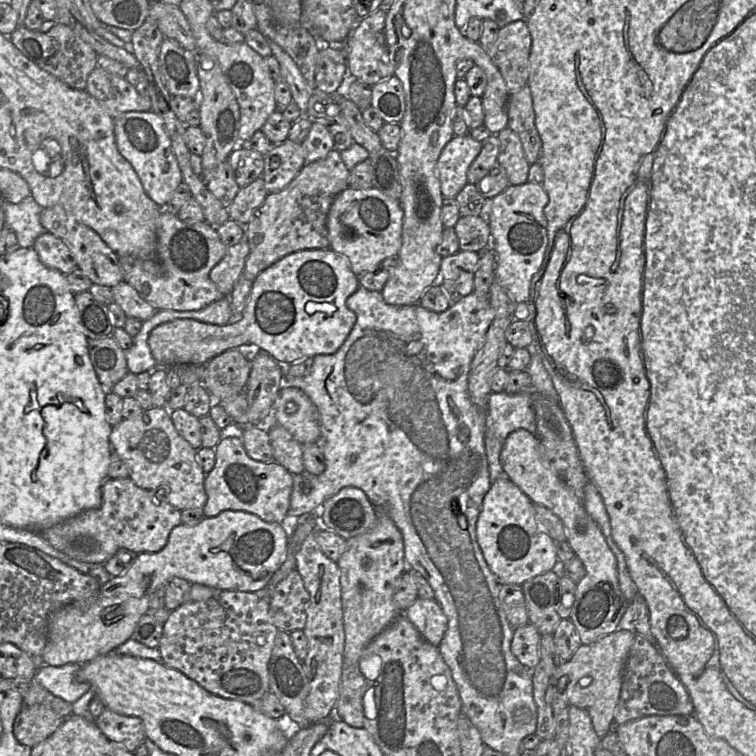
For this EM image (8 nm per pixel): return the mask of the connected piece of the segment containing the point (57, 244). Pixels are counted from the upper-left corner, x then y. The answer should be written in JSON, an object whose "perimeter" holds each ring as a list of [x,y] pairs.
{"perimeter":[[[45,232],[34,242],[33,249],[46,267],[67,275],[78,268],[69,247],[58,237]]]}

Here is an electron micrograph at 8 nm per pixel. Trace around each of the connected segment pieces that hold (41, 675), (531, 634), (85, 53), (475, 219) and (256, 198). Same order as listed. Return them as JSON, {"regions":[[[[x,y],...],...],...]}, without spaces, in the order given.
{"regions":[[[[77,663],[62,666],[43,665],[37,669],[34,681],[44,686],[53,695],[72,704],[91,687],[88,682],[80,682],[76,679],[81,665]]],[[[530,622],[513,630],[511,652],[529,669],[535,668],[540,663],[540,636]]],[[[57,23],[49,32],[28,30],[19,26],[10,36],[14,46],[39,68],[69,87],[77,90],[86,90],[87,80],[91,72],[98,66],[98,54],[82,40],[69,26]]],[[[460,216],[454,230],[460,250],[481,252],[491,245],[489,224],[481,216]]],[[[262,177],[246,187],[240,187],[233,202],[226,206],[230,219],[241,225],[247,225],[262,206],[268,194]]]]}

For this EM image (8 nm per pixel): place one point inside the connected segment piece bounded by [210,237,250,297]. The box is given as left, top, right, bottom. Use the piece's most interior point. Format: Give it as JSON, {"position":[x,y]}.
{"position":[225,274]}

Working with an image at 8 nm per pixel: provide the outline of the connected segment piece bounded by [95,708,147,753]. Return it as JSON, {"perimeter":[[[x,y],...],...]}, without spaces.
{"perimeter":[[[104,708],[95,722],[109,740],[132,753],[135,753],[136,749],[147,738],[144,723],[136,716],[121,715]]]}

